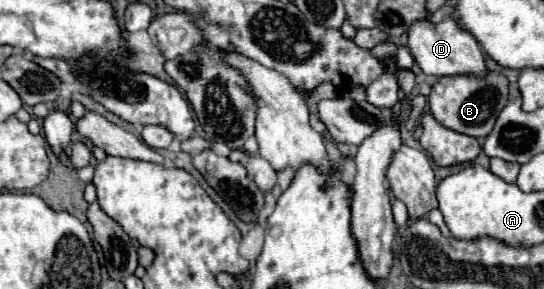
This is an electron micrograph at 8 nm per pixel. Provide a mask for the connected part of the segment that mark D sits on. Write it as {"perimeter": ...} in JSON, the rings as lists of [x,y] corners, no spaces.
{"perimeter":[[[445,18],[439,24],[431,24],[429,20],[413,22],[413,26],[409,28],[409,50],[425,74],[433,74],[433,76],[469,74],[477,78],[489,74],[479,42],[469,32],[459,28],[459,24],[453,18]]]}

